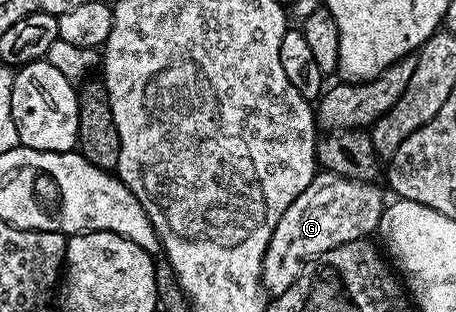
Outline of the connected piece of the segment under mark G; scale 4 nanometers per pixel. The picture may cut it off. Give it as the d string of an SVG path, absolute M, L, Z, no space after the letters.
M319 171L302 193L286 208L282 219L278 220L274 232L271 233L270 244L267 245L266 256L263 257L261 282L265 291L274 296L286 292L286 289L294 284L294 280L301 275L307 264L318 255L325 254L342 244L374 234L379 229L381 216L386 209L386 201L384 202L378 187L377 183L352 181L348 177L338 176L336 173Z

